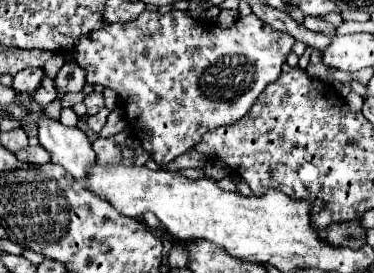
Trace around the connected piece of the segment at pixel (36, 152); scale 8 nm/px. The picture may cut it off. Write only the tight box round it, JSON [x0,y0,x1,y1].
[16,145,50,165]

